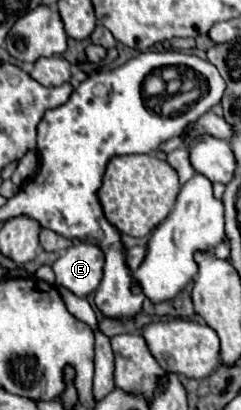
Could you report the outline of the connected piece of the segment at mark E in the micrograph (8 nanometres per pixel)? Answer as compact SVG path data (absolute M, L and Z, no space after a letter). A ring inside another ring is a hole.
M77 242L67 248L53 264L55 284L69 288L77 296L95 292L101 284L105 254L99 246L89 242Z

